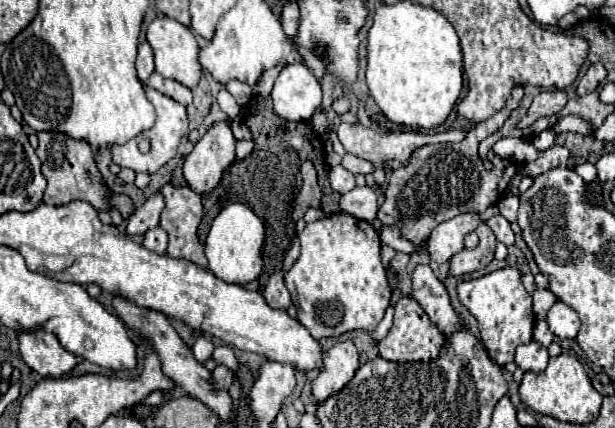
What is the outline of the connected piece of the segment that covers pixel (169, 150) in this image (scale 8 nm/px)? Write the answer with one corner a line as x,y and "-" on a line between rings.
145,87
145,93
147,93
147,99
153,103
155,111
157,111
157,123
147,131
147,141
149,141
149,151
147,153
141,153
139,147
137,147
137,139
131,139
127,141
125,145
115,145
111,147
111,155
113,155
113,163
117,163
119,167
129,167
133,171
147,171
147,173
155,173
161,165
165,165
169,159
175,157
177,153
177,145
181,141
181,137
187,133
187,113
185,113
185,107
177,101
173,101
171,97
151,89
151,87

